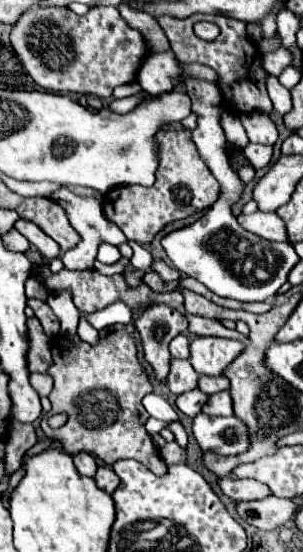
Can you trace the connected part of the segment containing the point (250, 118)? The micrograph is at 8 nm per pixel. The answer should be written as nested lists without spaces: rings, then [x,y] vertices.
[[[247,113],[241,115],[241,123],[251,143],[273,145],[277,141],[277,129],[269,117],[263,117],[261,113]]]

